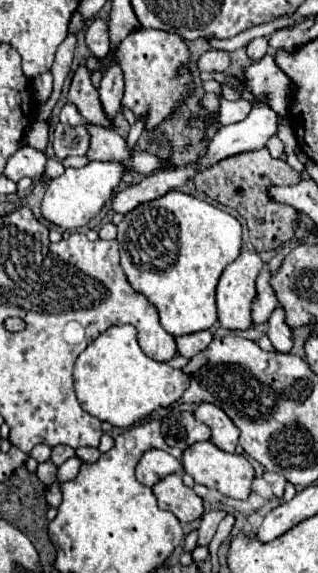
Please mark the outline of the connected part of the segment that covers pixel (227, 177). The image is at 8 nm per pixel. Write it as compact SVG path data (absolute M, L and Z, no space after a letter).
M257 149L257 151L247 151L247 153L227 157L203 171L197 171L195 175L195 185L201 193L241 213L241 217L247 221L247 227L249 227L249 239L257 251L269 251L289 241L293 237L293 223L297 217L297 211L293 211L293 207L273 203L265 195L267 187L293 185L299 181L301 181L301 173L295 171L287 161L273 159L267 149Z

